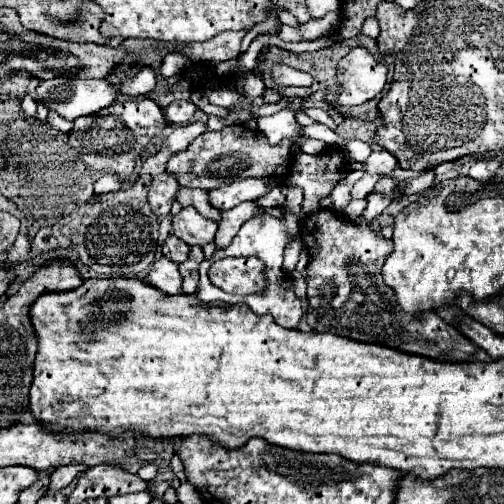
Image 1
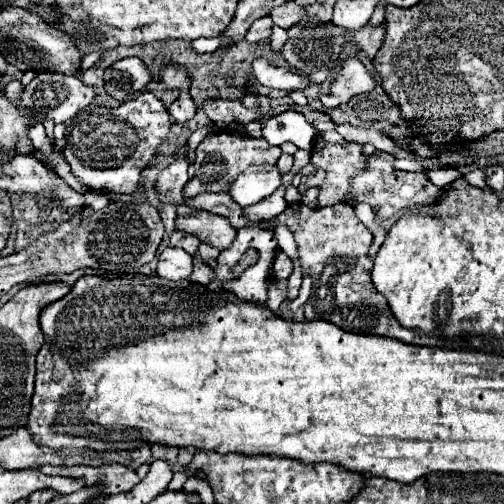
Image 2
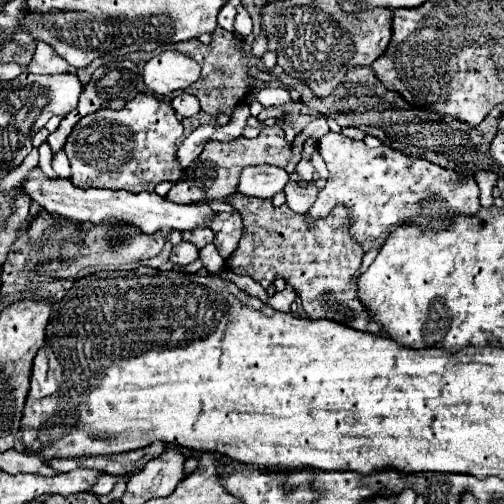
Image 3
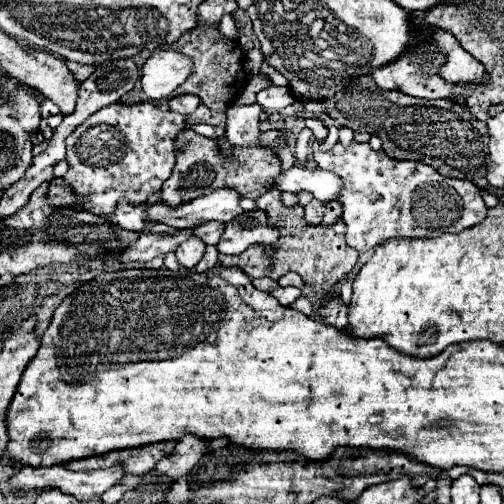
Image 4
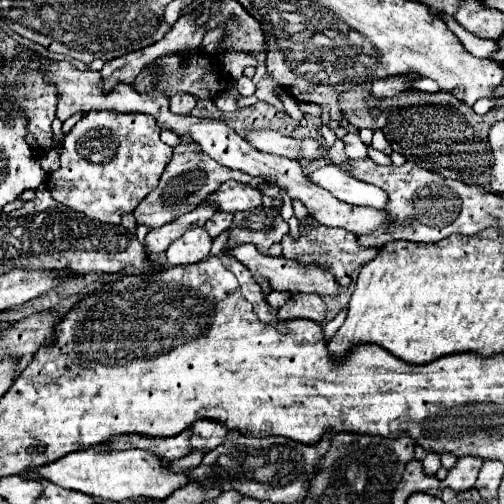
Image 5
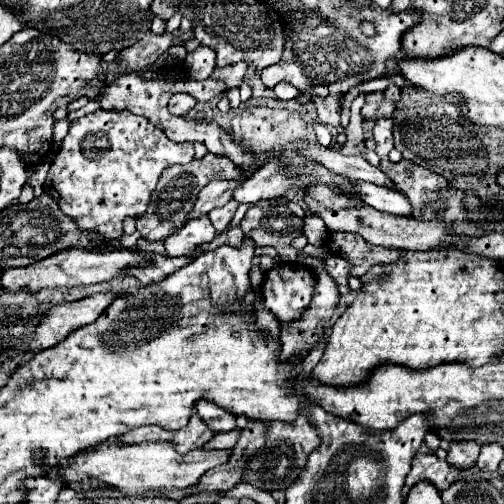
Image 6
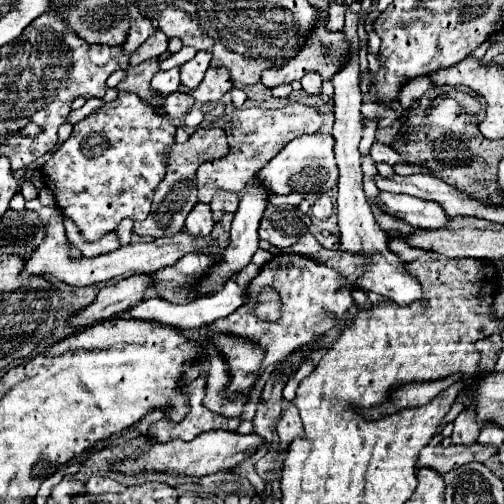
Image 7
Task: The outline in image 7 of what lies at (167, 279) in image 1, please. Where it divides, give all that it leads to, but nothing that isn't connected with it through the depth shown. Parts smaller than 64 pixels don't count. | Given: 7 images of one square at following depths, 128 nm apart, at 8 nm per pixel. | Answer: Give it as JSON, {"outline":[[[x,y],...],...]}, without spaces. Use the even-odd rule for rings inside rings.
{"outline":[[[198,202],[196,208],[188,214],[184,230],[192,236],[206,236],[212,232],[212,226],[214,226],[214,220],[212,220],[210,206],[204,202]]]}

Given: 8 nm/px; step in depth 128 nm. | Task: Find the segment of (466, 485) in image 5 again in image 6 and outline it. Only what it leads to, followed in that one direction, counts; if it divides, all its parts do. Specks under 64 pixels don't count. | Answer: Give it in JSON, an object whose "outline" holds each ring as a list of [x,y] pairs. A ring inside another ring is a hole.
{"outline":[[[464,442],[464,444],[450,444],[448,450],[448,462],[456,468],[472,468],[478,460],[480,446],[476,442]]]}

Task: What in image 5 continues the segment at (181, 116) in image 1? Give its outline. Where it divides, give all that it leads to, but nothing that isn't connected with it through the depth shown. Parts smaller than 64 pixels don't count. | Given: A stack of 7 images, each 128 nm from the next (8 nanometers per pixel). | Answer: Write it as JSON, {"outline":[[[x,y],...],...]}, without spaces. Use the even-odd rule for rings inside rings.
{"outline":[[[174,94],[170,98],[170,110],[174,114],[190,114],[190,110],[196,106],[196,96],[188,94]]]}

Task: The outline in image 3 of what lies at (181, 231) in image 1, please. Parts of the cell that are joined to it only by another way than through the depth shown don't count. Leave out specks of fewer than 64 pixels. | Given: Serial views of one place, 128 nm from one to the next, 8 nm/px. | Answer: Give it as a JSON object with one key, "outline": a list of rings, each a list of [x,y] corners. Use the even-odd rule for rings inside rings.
{"outline":[[[222,212],[218,214],[212,222],[210,228],[214,230],[216,238],[214,238],[214,246],[218,248],[222,258],[228,258],[240,244],[240,236],[244,230],[244,224],[240,220],[240,214],[228,214]]]}

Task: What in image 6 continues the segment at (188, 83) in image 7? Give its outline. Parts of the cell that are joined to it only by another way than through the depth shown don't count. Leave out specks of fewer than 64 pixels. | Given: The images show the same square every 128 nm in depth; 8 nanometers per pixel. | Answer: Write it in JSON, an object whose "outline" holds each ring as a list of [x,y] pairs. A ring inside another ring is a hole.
{"outline":[[[198,46],[184,60],[186,74],[190,80],[206,80],[216,66],[216,52],[206,46]]]}

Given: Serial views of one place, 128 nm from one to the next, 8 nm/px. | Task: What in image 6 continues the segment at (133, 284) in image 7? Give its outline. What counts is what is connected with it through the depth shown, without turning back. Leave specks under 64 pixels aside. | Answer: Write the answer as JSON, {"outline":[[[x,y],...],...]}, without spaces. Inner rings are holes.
{"outline":[[[106,292],[106,294],[92,294],[88,298],[82,298],[78,302],[58,304],[52,310],[46,312],[44,322],[36,328],[34,342],[30,344],[30,350],[38,348],[50,348],[62,342],[72,330],[82,328],[86,324],[92,324],[102,316],[102,312],[112,304],[116,296],[122,292]]]}

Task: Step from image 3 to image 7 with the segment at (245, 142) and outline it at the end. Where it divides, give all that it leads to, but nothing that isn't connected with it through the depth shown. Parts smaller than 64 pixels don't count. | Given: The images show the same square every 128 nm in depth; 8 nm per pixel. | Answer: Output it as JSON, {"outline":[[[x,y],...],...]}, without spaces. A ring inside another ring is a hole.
{"outline":[[[196,128],[196,132],[188,138],[184,144],[174,144],[168,152],[168,164],[166,164],[166,176],[156,186],[154,202],[148,218],[144,222],[134,222],[134,234],[138,236],[172,236],[184,228],[184,220],[188,212],[198,202],[196,198],[196,184],[194,184],[194,172],[196,168],[206,160],[216,160],[228,154],[228,140],[226,132],[222,128]]]}

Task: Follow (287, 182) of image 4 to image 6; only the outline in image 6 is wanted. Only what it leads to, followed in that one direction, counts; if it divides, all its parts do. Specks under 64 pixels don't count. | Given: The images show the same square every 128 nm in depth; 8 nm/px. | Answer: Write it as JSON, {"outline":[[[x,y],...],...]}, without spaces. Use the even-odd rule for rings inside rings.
{"outline":[[[342,176],[334,178],[334,184],[342,188],[342,192],[356,192],[358,196],[362,196],[362,200],[380,210],[380,212],[388,212],[394,216],[412,216],[412,204],[408,204],[408,198],[398,192],[398,190],[390,190],[390,188],[382,188],[376,184],[368,184],[368,182],[358,182],[354,186],[350,186],[350,182]]]}

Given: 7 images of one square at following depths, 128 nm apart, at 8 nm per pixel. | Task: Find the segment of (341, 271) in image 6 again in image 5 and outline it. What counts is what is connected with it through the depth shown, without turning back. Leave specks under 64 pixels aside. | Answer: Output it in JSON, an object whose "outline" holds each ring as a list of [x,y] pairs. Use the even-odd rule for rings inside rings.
{"outline":[[[236,244],[236,248],[228,248],[224,250],[224,254],[230,254],[234,258],[238,258],[244,266],[248,266],[248,270],[252,274],[260,274],[264,276],[272,290],[284,290],[290,294],[298,294],[298,292],[316,292],[320,296],[336,296],[340,292],[340,284],[336,282],[336,278],[332,274],[328,274],[328,268],[320,268],[318,264],[300,264],[296,260],[288,260],[284,256],[274,258],[274,256],[266,256],[260,254],[256,250],[254,244]]]}

